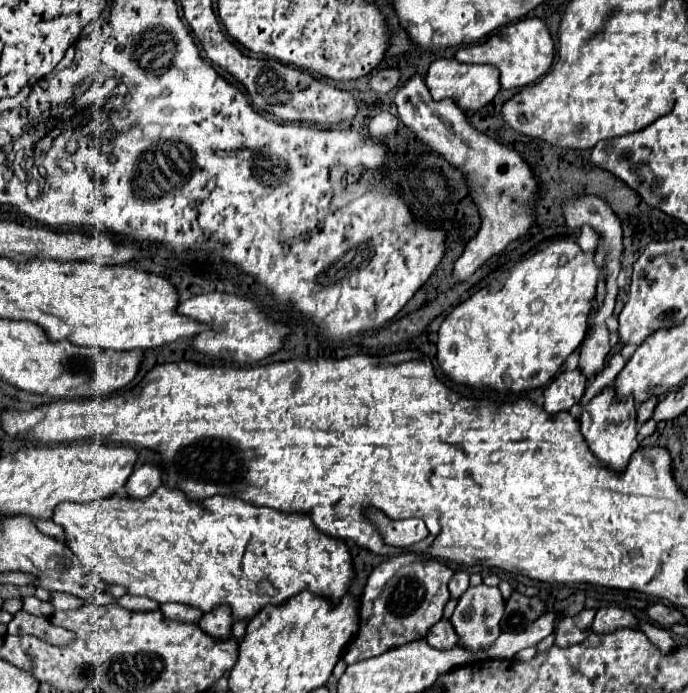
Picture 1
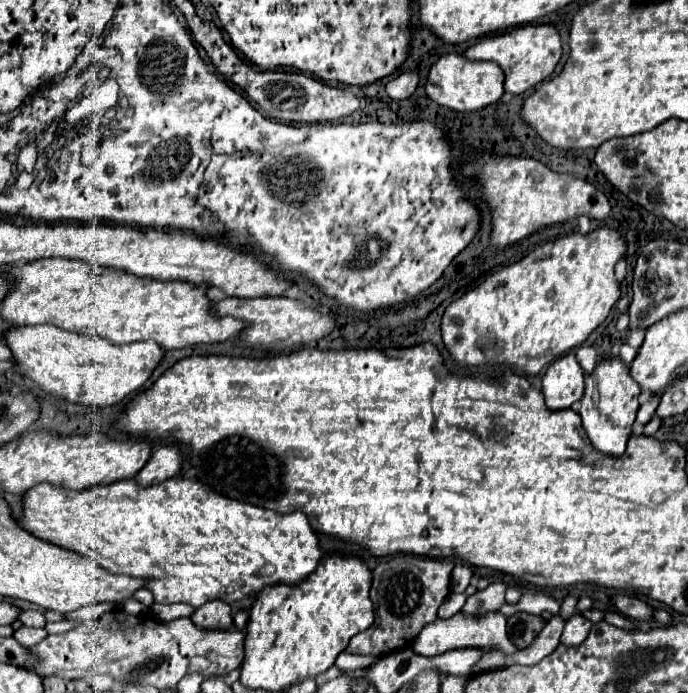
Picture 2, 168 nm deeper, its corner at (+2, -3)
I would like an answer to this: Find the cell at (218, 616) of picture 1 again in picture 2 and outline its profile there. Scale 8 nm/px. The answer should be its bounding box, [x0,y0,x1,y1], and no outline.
[191,600,233,630]

